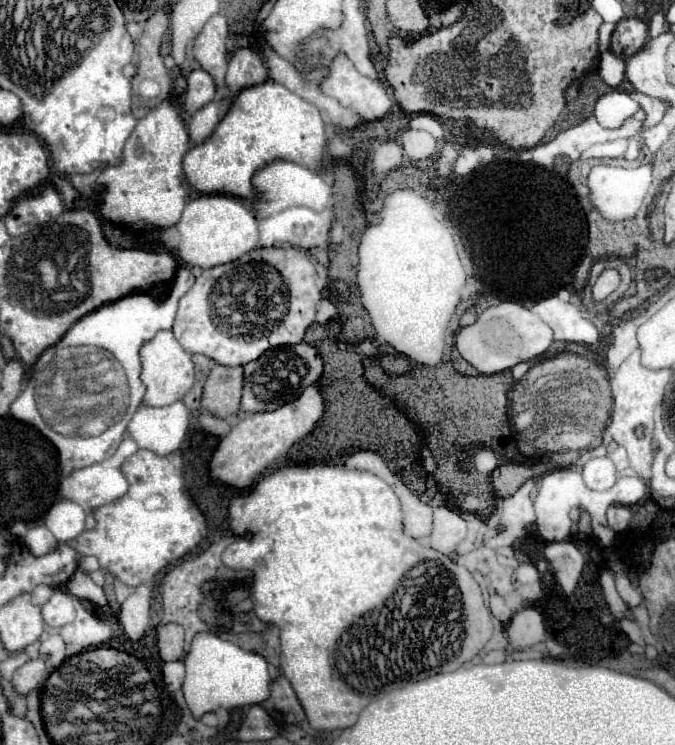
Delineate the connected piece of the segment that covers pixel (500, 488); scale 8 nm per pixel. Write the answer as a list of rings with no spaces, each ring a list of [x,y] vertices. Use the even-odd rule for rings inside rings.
[[[507,463],[497,467],[491,473],[491,485],[495,487],[495,495],[499,497],[509,497],[513,495],[527,479],[539,477],[545,469],[541,463],[529,463],[529,465],[519,465],[519,463]]]

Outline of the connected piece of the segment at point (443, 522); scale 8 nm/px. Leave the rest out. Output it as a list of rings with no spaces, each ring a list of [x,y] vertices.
[[[437,507],[433,511],[433,531],[429,535],[429,547],[445,555],[453,555],[457,545],[465,539],[467,523],[451,509]]]

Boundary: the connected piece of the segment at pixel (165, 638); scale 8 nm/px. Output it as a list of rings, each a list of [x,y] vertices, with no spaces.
[[[169,623],[161,625],[157,629],[157,641],[159,641],[159,657],[163,661],[181,661],[185,651],[183,651],[183,627]]]

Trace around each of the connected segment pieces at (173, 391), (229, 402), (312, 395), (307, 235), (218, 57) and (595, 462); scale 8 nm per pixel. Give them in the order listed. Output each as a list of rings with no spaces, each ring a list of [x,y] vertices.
[[[161,331],[161,333],[157,333],[157,337],[153,341],[143,345],[141,363],[143,363],[141,379],[147,387],[143,405],[147,405],[147,407],[165,407],[175,401],[181,401],[185,397],[185,393],[193,387],[195,365],[191,361],[191,353],[181,349],[179,341],[173,337],[171,331]]]
[[[215,365],[203,387],[201,405],[207,413],[215,417],[229,417],[239,411],[243,389],[243,369]]]
[[[313,385],[305,389],[305,393],[297,401],[293,401],[293,405],[283,405],[273,413],[247,415],[237,425],[233,425],[229,435],[219,441],[209,461],[209,477],[235,489],[251,487],[259,479],[259,475],[263,475],[277,461],[283,461],[287,451],[315,427],[315,423],[323,415],[323,407],[323,399]]]
[[[289,207],[259,221],[259,243],[263,247],[289,243],[293,247],[327,247],[333,211],[315,213],[307,207]]]
[[[213,15],[195,37],[193,55],[197,63],[215,79],[217,87],[223,87],[227,71],[227,19],[223,15]]]
[[[599,457],[599,459],[589,459],[583,465],[583,479],[585,485],[593,491],[605,491],[609,489],[615,479],[617,479],[617,471],[611,463],[609,457]]]

